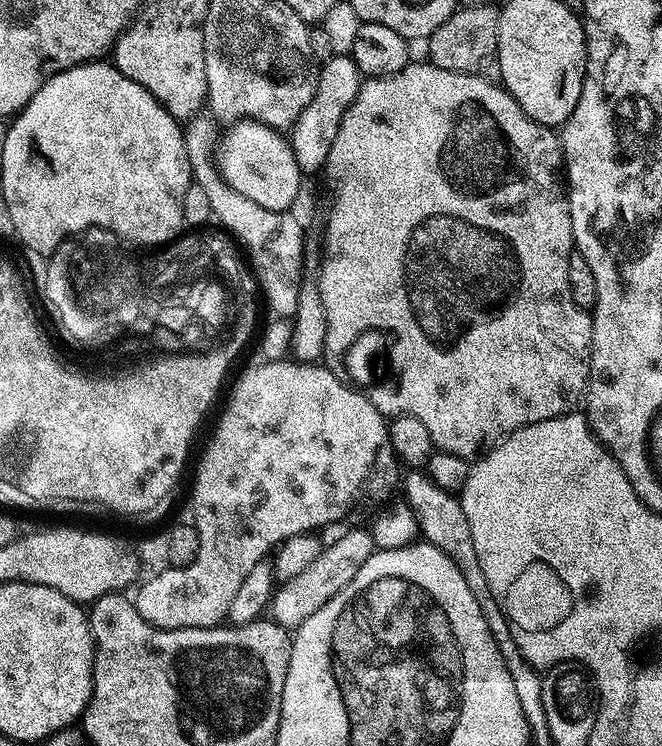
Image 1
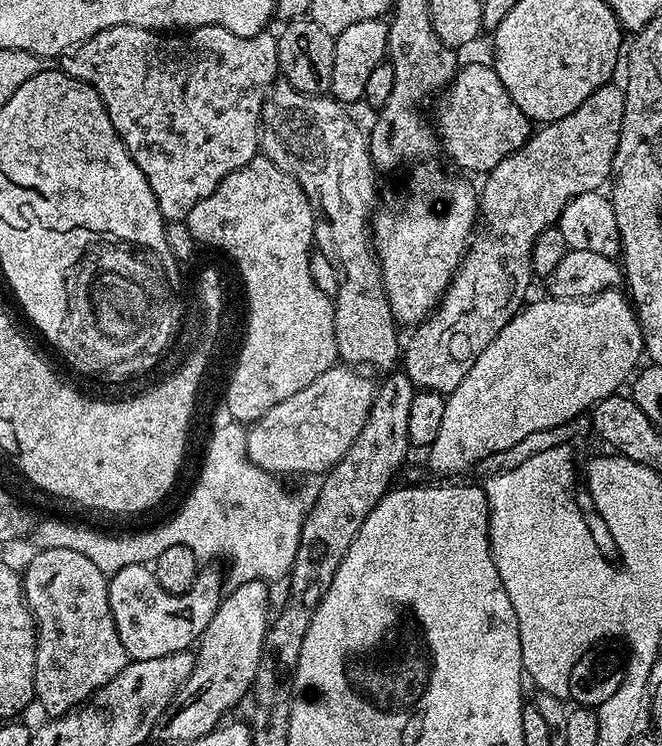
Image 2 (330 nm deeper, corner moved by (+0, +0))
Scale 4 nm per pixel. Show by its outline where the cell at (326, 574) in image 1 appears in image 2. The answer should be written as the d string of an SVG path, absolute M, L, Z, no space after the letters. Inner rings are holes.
M620 290L600 292L597 296L589 296L587 300L543 298L544 300L534 301L535 299L533 299L527 306L521 308L520 313L513 320L506 322L506 326L502 326L502 330L494 338L494 342L490 342L490 346L486 346L486 350L482 350L482 354L478 354L478 362L474 362L474 366L470 366L470 374L466 374L466 378L462 378L462 382L458 382L458 386L453 392L447 393L446 410L442 414L442 427L438 430L438 438L426 452L429 466L440 475L437 477L459 477L456 476L459 472L464 472L467 468L475 469L477 462L482 458L486 458L490 454L498 454L498 450L507 450L508 447L517 444L521 438L535 434L537 430L550 430L554 426L567 424L568 421L585 415L599 400L613 395L619 389L616 387L624 379L627 381L637 371L638 365L641 363L641 361L639 362L640 356L642 360L645 355L644 334L640 329L640 320L636 316L631 299L623 291L621 292Z

